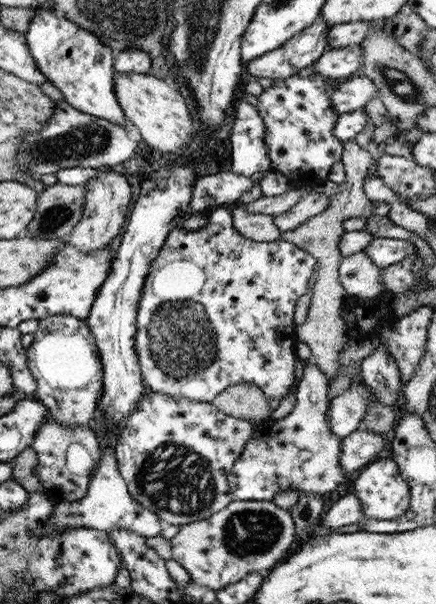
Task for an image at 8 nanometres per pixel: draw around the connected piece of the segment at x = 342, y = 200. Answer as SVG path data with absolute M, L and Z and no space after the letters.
M353 140L343 143L341 164L345 173L345 182L336 184L327 180L315 186L313 191L327 198L325 210L307 219L297 228L281 232L281 238L285 242L292 242L297 248L303 249L315 258L315 272L313 272L313 276L310 277L308 282L311 301L309 302L307 317L302 325L295 327L295 332L296 340L309 346L312 354L311 358L317 364L317 368L323 372L327 381L331 380L331 378L337 378L341 374L341 369L339 369L340 360L337 358L337 354L341 352L343 344L346 344L350 337L348 329L345 328L345 321L341 317L341 306L343 306L348 296L338 282L340 254L337 244L341 240L341 234L345 232L343 221L346 218L367 218L367 216L374 214L373 203L367 200L362 188L367 170L369 170L373 162L374 160L369 155L369 152L361 148L361 146L357 146Z

